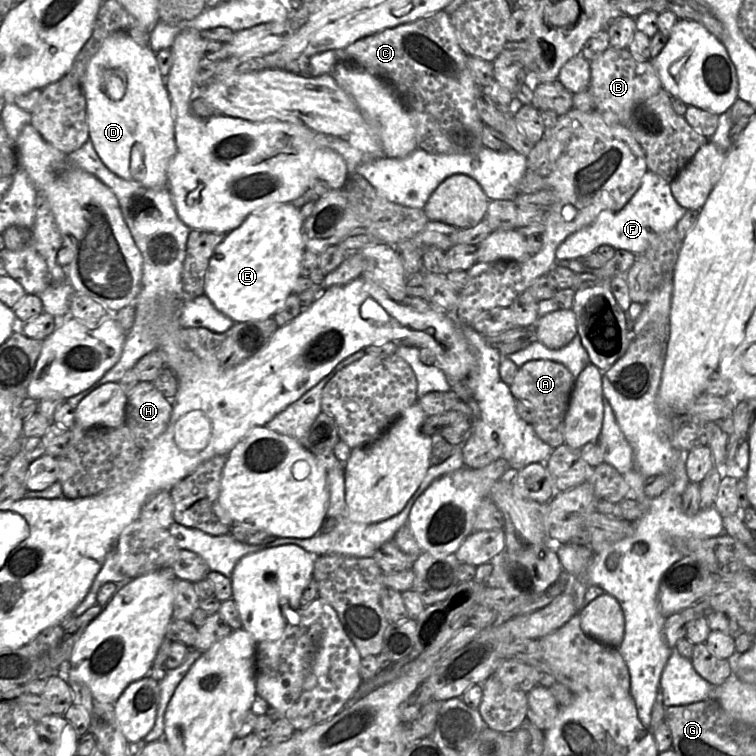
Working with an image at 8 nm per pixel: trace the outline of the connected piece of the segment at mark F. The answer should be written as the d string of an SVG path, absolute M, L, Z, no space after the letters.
M647 170L638 190L621 210L603 211L593 223L571 234L558 246L556 258L557 260L577 259L595 252L601 245L610 245L615 250L627 250L635 255L642 254L657 238L673 229L686 211L687 209L681 206L672 195L670 183Z

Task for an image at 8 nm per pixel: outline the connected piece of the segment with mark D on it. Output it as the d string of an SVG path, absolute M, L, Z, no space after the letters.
M122 31L107 36L91 58L82 82L87 106L89 139L95 151L113 173L146 187L168 186L168 167L176 152L175 124L171 99L150 46L136 42Z

